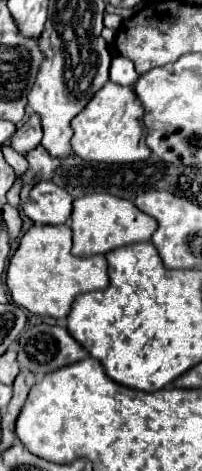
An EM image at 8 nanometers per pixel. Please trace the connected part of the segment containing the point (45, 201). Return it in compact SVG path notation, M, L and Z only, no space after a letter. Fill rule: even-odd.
M40 181L32 187L22 211L40 225L64 225L72 213L72 197L52 181Z

